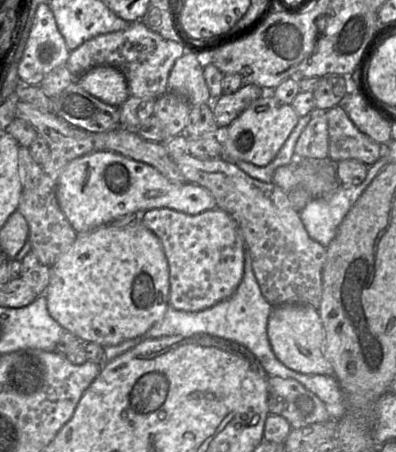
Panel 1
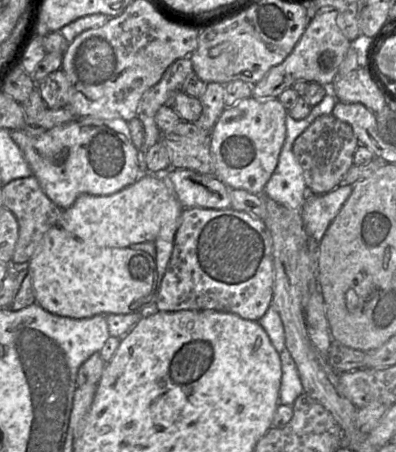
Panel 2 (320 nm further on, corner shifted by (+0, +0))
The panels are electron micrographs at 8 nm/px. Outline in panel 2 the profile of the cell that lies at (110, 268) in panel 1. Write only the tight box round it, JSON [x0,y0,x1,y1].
[29,172,183,319]

